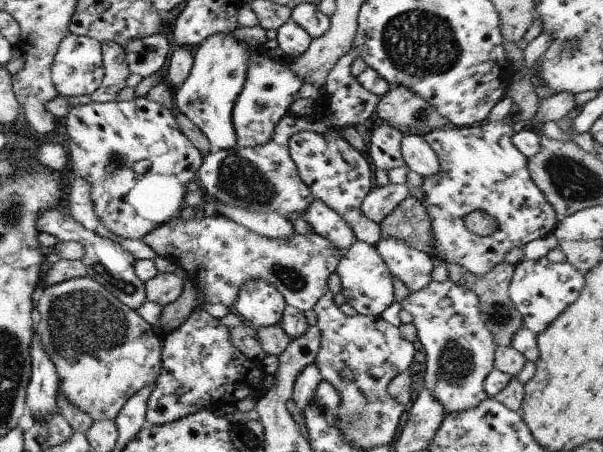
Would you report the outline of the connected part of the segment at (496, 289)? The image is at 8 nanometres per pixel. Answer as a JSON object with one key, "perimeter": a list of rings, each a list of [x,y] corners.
{"perimeter":[[[507,262],[495,265],[488,273],[483,276],[475,276],[466,272],[468,276],[466,283],[462,286],[467,290],[473,291],[478,296],[479,310],[484,316],[484,323],[497,346],[505,348],[511,345],[515,333],[523,326],[521,313],[516,309],[515,303],[509,296],[509,285],[515,270],[515,265]]]}

